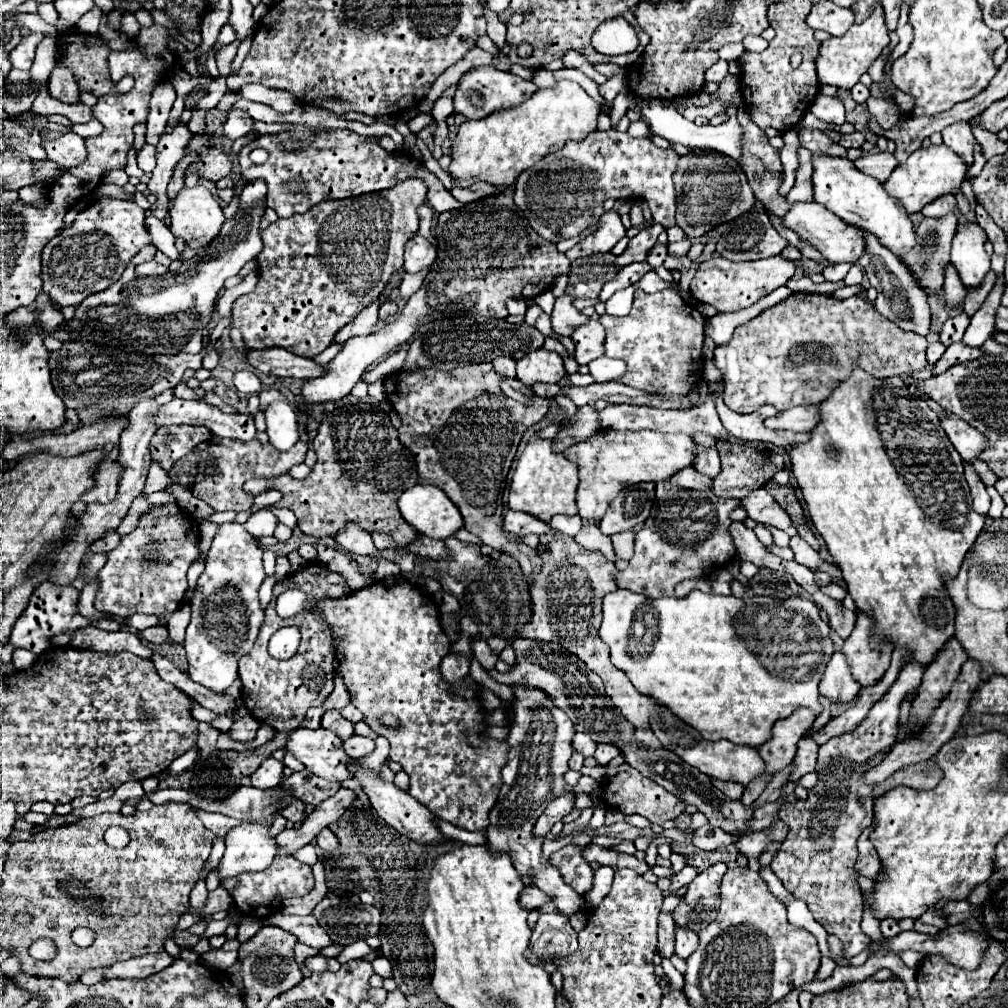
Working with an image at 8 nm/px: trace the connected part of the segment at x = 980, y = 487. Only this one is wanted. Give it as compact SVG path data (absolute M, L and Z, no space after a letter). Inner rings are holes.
M969 464L965 466L965 480L971 488L971 496L973 496L973 510L979 514L987 514L989 506L991 506L991 498L985 490L985 484L981 482L979 474L975 472L975 468L971 468Z

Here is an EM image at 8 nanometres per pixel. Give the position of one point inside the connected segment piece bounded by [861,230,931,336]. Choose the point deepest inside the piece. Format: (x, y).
(900, 298)

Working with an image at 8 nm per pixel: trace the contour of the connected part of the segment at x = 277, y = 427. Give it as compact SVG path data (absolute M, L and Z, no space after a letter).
M273 402L267 410L265 410L265 418L267 418L267 436L269 442L281 450L287 452L291 450L297 440L299 440L299 420L295 416L295 410L289 402Z

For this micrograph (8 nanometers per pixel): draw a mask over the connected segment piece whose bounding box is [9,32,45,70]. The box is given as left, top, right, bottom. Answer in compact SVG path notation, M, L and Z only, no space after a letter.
M29 32L27 36L21 38L19 46L9 54L13 68L17 68L17 70L29 70L31 68L37 44L43 40L43 36L45 34L41 34L41 32Z

